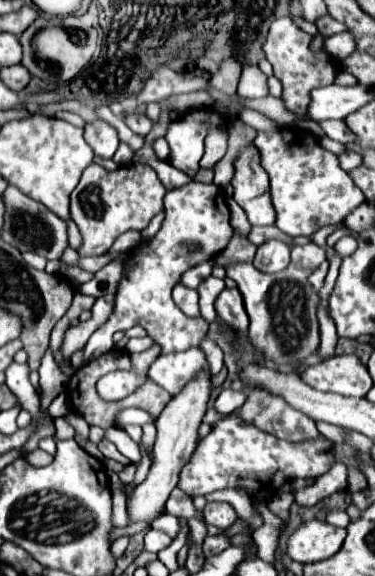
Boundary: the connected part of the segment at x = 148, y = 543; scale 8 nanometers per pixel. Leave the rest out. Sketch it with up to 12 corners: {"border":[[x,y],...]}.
{"border":[[163,531],[145,533],[145,549],[159,553],[171,545],[171,537]]}

